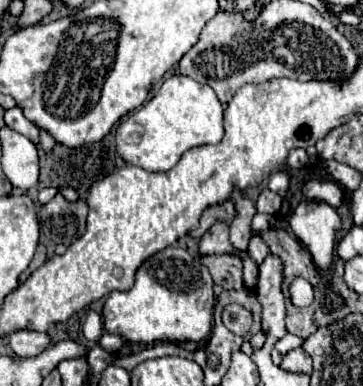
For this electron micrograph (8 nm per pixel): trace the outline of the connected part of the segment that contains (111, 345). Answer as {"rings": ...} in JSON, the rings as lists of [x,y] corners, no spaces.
{"rings":[[[106,332],[106,334],[100,338],[100,344],[102,344],[104,350],[108,350],[110,354],[114,354],[114,352],[118,352],[118,350],[126,344],[126,340],[120,338],[120,336],[116,336],[116,334],[108,334],[108,332]]]}

